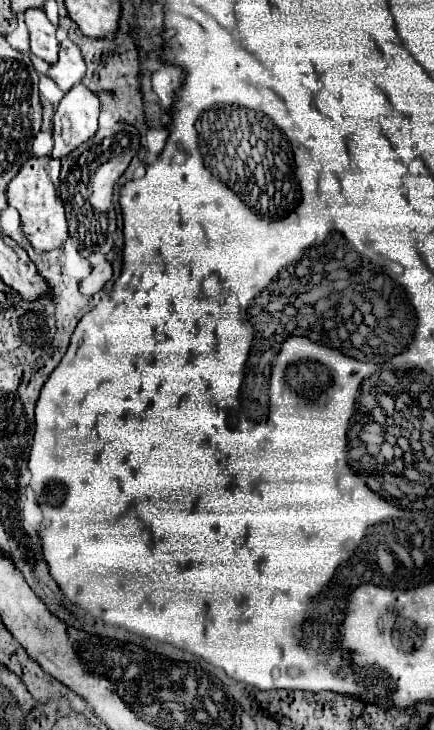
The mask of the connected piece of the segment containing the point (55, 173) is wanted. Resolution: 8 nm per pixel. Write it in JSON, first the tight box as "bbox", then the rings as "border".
{"bbox":[7,156,67,252],"border":[[[51,156],[31,158],[23,164],[21,172],[7,186],[7,202],[21,214],[21,226],[31,246],[41,252],[57,250],[67,240],[67,218],[55,188],[55,184],[59,182],[59,170],[59,160],[53,160]]]}

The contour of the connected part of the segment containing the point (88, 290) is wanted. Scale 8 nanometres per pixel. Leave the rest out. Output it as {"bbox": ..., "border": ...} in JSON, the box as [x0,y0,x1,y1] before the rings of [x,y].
{"bbox":[79,262,113,296],"border":[[[109,262],[97,264],[97,266],[91,270],[91,274],[81,280],[81,284],[79,284],[81,294],[85,294],[85,296],[97,294],[97,292],[107,284],[107,280],[111,278],[111,274],[113,274],[113,270],[111,270],[111,264],[109,264]]]}

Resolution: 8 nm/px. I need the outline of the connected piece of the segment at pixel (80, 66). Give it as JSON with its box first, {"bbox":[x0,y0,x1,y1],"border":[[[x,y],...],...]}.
{"bbox":[47,40,85,92],"border":[[[71,40],[59,44],[59,60],[49,68],[47,76],[63,90],[69,92],[85,76],[85,62],[79,48]]]}

